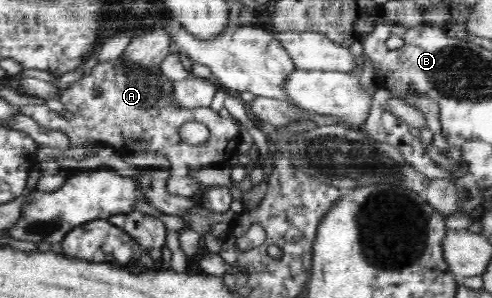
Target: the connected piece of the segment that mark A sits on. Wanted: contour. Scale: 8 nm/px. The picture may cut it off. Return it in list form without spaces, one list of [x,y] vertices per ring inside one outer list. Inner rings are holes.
[[[123,58],[110,60],[104,64],[96,64],[96,68],[83,77],[80,81],[72,83],[64,90],[62,103],[67,108],[66,113],[52,112],[47,105],[41,106],[25,106],[21,109],[22,115],[34,119],[42,128],[55,130],[57,132],[66,133],[70,137],[72,147],[82,147],[86,143],[103,142],[105,146],[113,147],[120,154],[140,153],[140,152],[156,152],[162,154],[164,158],[170,162],[169,171],[172,172],[170,180],[166,182],[166,190],[168,194],[173,196],[189,196],[198,194],[203,187],[195,180],[190,178],[190,172],[199,171],[210,166],[225,164],[234,152],[236,146],[242,142],[240,140],[240,124],[236,124],[230,118],[222,118],[220,114],[216,114],[214,110],[199,109],[199,110],[182,110],[177,108],[172,88],[173,81],[170,78],[166,79],[159,68],[143,69],[137,67],[124,67]],[[186,122],[201,122],[208,127],[210,138],[198,146],[188,144],[182,140],[179,135],[179,128]]]

